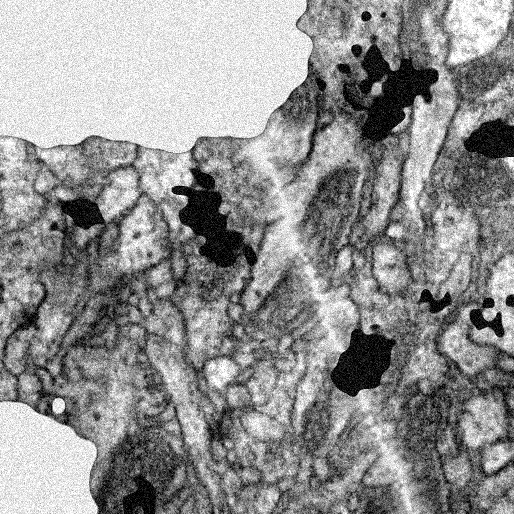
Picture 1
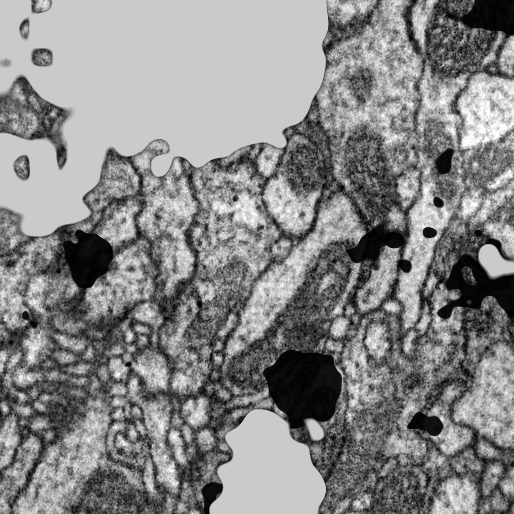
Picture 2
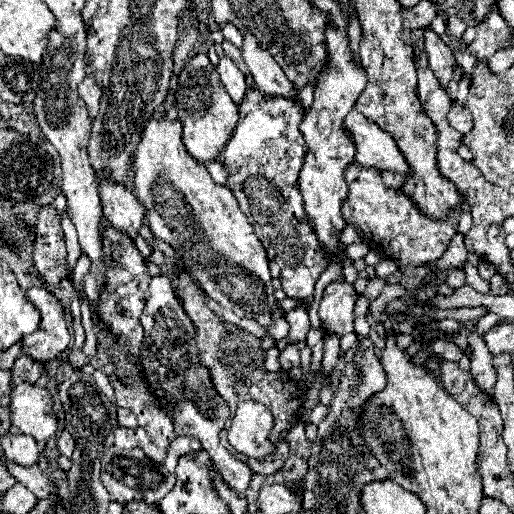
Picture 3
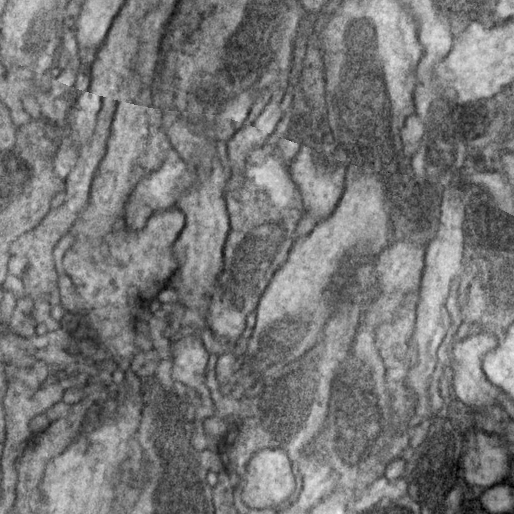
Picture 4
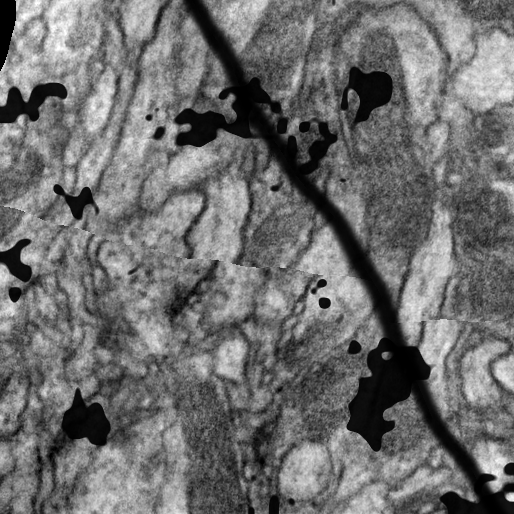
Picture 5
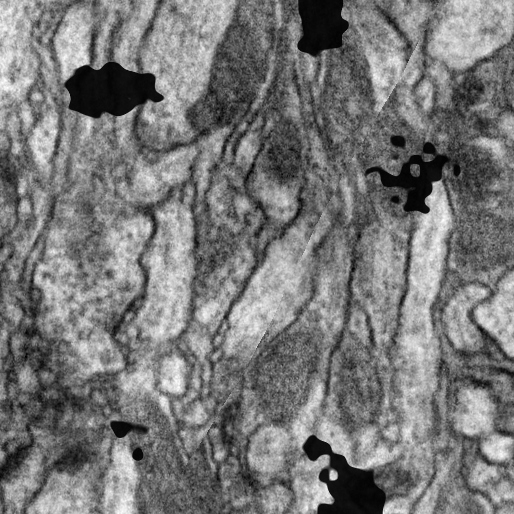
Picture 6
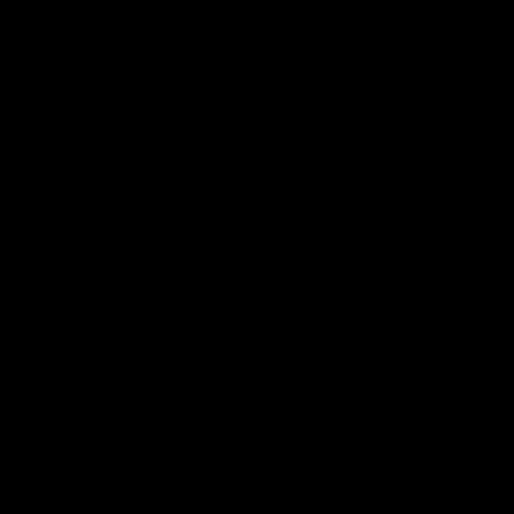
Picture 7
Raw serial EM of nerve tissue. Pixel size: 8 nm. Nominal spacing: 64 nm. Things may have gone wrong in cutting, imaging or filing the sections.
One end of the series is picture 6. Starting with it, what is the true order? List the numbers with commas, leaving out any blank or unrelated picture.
6, 5, 4, 3, 2, 1

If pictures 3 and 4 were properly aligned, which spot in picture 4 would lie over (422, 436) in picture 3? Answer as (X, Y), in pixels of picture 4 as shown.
(100, 480)

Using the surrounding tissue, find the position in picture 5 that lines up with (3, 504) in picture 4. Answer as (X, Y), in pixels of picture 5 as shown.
(41, 496)

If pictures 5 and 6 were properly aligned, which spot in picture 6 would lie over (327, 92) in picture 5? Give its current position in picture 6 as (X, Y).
(299, 83)

